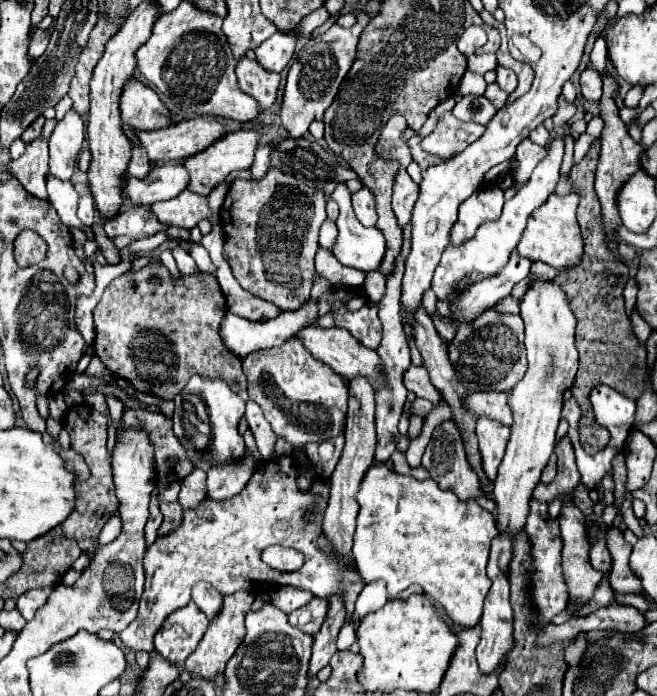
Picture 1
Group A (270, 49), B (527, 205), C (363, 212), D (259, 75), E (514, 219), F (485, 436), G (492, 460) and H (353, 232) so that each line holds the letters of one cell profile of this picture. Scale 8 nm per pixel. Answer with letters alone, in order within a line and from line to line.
A
B E
C
D
F G
H

